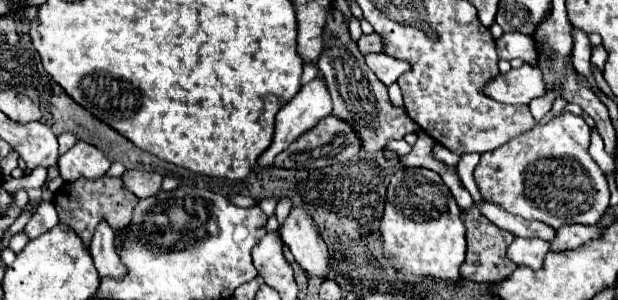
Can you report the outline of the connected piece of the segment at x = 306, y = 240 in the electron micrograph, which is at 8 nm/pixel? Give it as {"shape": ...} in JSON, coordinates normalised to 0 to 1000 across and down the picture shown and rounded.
{"shape":[[[471,693],[451,773],[477,867],[503,920],[526,927],[532,907],[532,840],[506,727],[490,693]]]}

